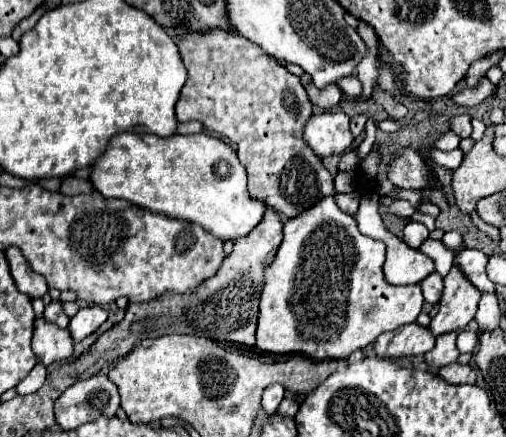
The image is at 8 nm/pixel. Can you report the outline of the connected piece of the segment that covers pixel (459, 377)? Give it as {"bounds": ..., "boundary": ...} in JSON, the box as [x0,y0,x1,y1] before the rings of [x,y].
{"bounds":[437,362,475,386],"boundary":[[[453,362],[453,364],[443,366],[437,374],[447,384],[455,384],[455,386],[459,386],[459,384],[475,384],[475,370],[469,364]]]}

